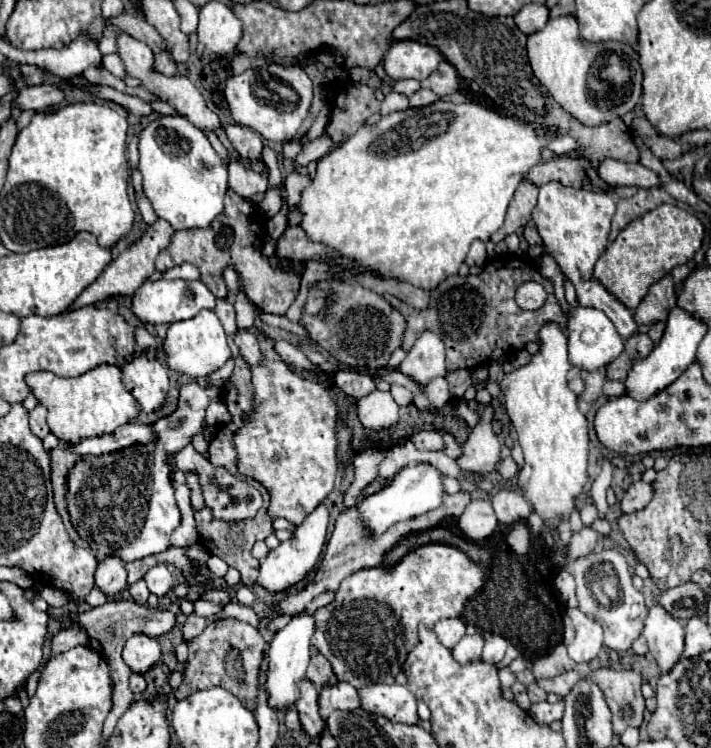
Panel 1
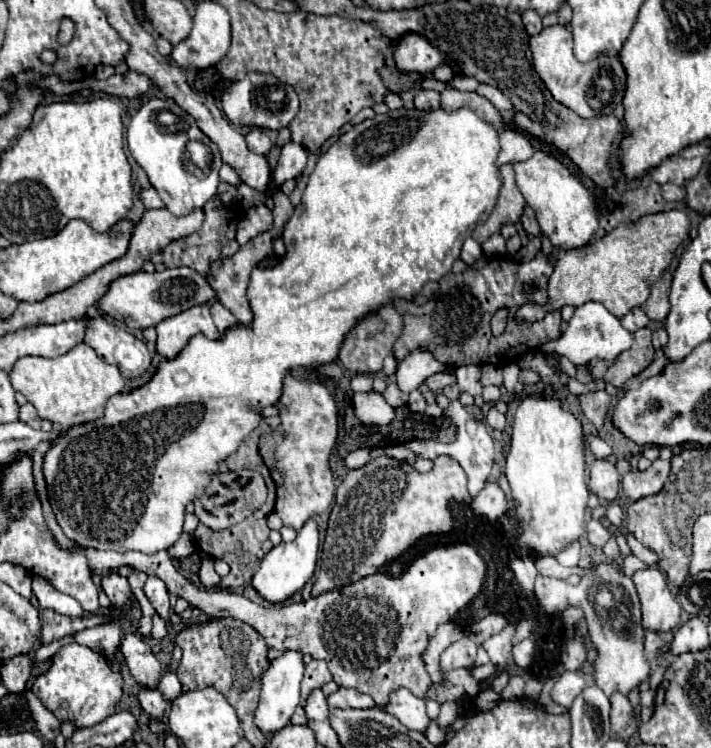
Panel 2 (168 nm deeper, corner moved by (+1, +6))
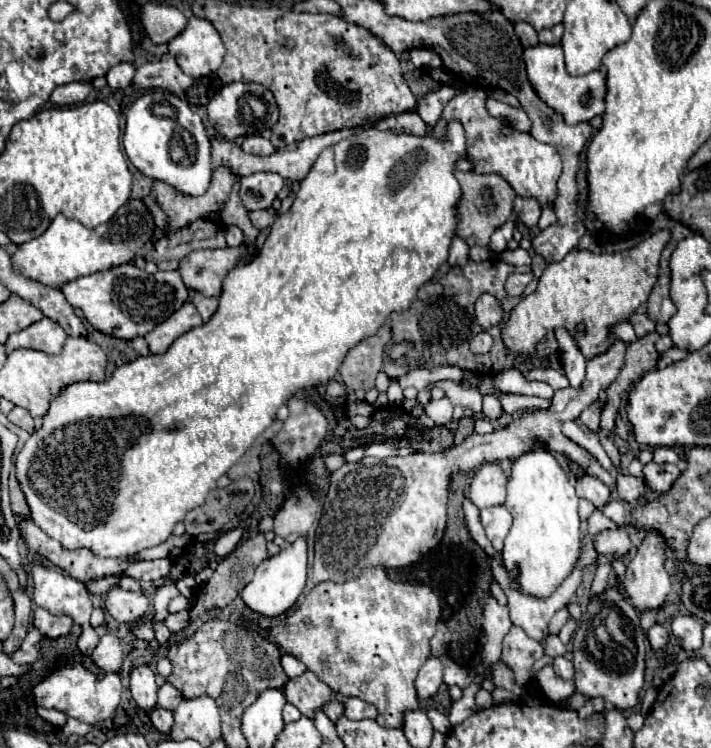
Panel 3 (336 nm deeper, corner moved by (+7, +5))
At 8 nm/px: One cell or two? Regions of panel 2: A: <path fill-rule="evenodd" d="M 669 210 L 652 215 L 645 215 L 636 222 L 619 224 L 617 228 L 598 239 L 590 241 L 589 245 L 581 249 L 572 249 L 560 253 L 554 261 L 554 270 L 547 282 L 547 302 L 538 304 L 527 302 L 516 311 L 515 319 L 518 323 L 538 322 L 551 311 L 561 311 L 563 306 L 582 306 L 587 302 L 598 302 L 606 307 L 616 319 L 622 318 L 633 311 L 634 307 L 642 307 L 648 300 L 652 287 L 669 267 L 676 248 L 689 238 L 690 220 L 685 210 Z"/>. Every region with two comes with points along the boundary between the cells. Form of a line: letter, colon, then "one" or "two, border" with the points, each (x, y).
A: one

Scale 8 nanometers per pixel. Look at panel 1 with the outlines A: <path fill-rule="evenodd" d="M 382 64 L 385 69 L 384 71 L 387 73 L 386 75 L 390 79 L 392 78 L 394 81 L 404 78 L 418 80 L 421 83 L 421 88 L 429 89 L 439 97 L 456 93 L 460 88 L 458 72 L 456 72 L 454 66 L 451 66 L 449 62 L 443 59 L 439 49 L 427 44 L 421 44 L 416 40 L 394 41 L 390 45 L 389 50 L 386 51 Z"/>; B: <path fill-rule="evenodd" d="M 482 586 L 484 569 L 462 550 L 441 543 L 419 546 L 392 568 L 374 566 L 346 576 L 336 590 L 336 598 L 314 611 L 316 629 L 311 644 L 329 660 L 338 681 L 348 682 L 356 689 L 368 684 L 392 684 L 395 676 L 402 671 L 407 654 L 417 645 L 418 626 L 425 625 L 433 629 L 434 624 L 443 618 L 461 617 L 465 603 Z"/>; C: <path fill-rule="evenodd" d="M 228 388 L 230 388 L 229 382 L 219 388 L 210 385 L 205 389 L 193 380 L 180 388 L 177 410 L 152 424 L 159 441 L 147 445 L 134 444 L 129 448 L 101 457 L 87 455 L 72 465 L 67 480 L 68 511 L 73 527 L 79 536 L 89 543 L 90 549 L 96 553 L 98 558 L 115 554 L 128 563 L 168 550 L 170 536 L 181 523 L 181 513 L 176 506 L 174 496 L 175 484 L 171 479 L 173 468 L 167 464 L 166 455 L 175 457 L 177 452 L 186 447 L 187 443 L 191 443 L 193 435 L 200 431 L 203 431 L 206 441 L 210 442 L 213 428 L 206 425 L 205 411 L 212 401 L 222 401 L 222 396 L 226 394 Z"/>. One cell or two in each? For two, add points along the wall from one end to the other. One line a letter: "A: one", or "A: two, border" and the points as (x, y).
A: two, border (444, 59), (432, 71), (420, 81)
B: one
C: one

